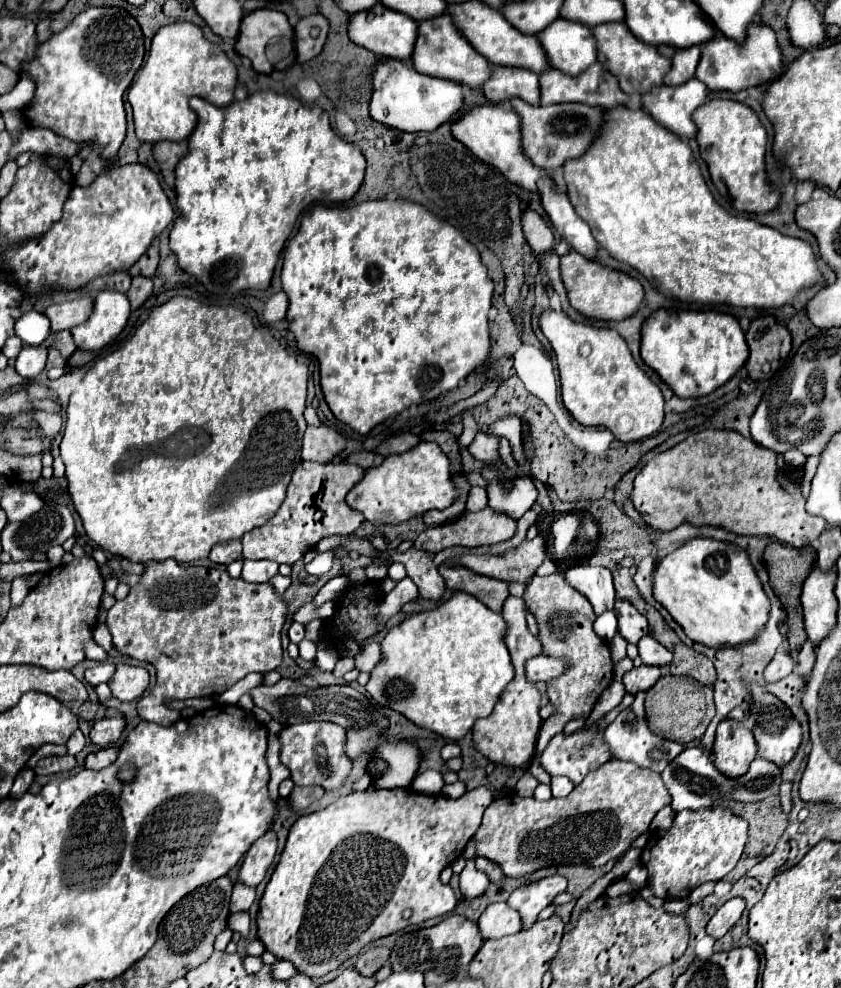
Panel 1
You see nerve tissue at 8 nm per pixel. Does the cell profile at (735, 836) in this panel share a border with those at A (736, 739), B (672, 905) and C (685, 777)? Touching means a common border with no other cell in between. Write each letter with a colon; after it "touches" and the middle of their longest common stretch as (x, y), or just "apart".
A: apart
B: touches (676, 898)
C: touches (697, 810)

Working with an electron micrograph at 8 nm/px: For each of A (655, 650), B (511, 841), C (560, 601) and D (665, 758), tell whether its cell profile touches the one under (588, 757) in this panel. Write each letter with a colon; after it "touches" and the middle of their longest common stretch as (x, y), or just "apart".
A: apart
B: touches (591, 770)
C: touches (548, 742)
D: touches (606, 743)

